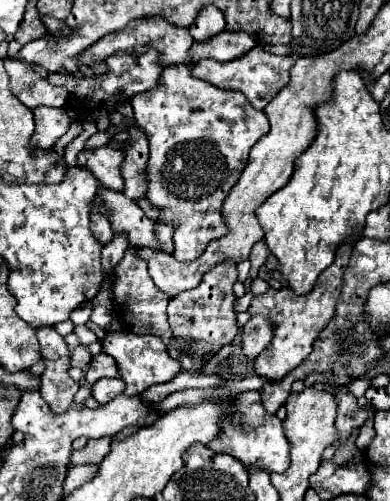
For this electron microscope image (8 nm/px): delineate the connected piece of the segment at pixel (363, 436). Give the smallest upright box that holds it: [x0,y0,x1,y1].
[356,419,374,451]

